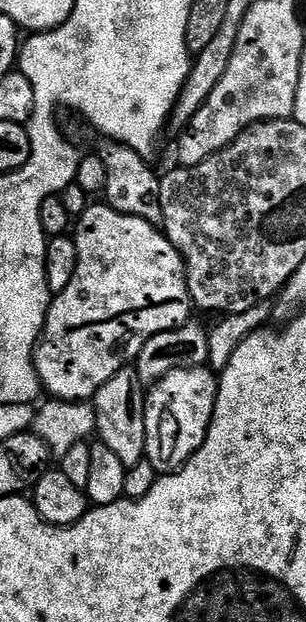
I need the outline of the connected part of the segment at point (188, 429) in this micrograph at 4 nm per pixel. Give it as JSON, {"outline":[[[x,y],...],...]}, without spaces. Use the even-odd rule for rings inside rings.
{"outline":[[[202,366],[171,370],[148,388],[149,393],[143,399],[144,460],[155,472],[170,473],[178,470],[204,443],[218,391],[216,374],[208,369]]]}

